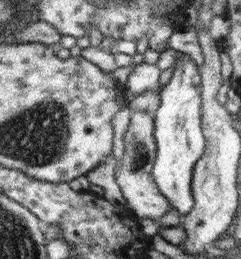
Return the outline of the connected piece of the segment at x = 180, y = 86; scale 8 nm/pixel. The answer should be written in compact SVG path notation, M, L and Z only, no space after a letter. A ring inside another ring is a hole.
M180 53L176 68L170 81L161 89L161 105L157 109L155 120L155 138L158 143L158 159L153 176L162 193L170 200L172 208L185 218L194 210L193 168L205 152L205 136L201 130L201 72L195 60Z

